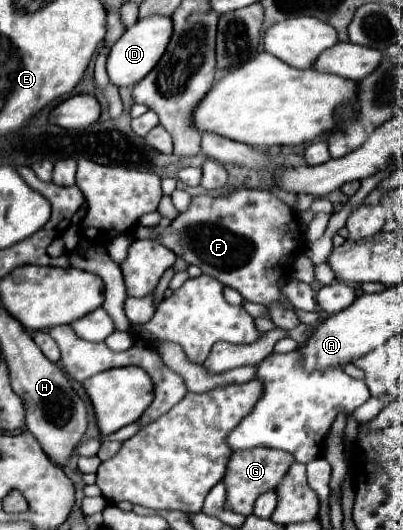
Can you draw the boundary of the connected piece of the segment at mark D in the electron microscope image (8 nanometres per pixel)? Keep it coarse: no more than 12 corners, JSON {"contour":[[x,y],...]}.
{"contour":[[170,17],[134,23],[108,55],[116,87],[142,81],[162,57]]}

